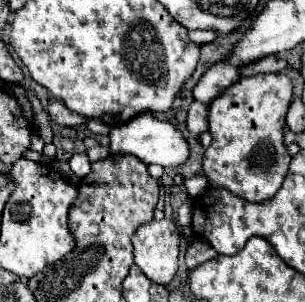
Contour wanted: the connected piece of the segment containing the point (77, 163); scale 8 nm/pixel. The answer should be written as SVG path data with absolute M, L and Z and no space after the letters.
M74 154L70 158L70 168L78 178L84 178L90 172L90 160L86 154Z

